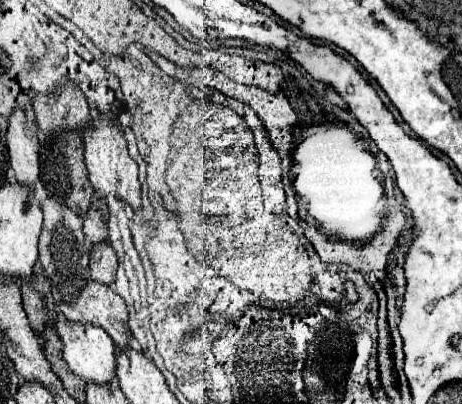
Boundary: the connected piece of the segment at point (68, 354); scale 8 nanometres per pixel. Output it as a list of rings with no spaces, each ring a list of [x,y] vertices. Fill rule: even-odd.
[[[56,321],[58,327],[58,335],[64,343],[64,359],[70,367],[70,371],[74,375],[78,375],[84,383],[94,383],[94,385],[116,385],[118,377],[116,377],[116,349],[112,343],[112,337],[98,327],[92,325],[82,325],[82,323],[74,323],[74,325],[64,325],[60,321]]]

